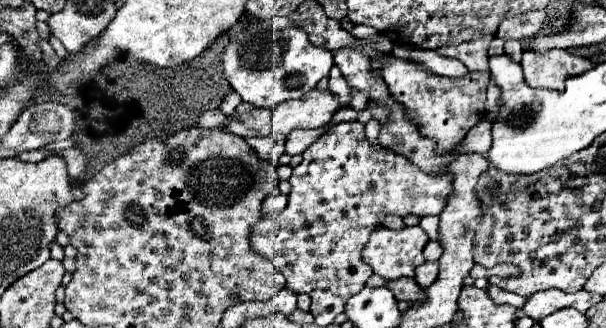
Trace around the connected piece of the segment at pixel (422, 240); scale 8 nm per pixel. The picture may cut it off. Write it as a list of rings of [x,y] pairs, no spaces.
[[[404,226],[402,230],[390,230],[390,228],[376,228],[370,234],[368,244],[362,250],[364,262],[374,270],[374,274],[380,274],[386,280],[396,280],[400,276],[414,276],[414,268],[418,264],[424,264],[422,250],[428,244],[428,234],[420,226]]]

